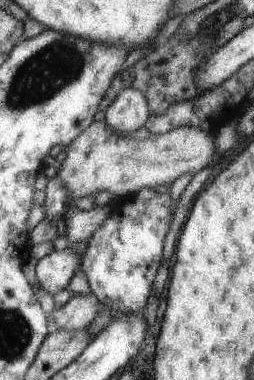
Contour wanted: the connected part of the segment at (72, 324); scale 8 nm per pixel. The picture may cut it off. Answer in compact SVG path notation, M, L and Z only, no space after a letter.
M73 294L67 305L48 314L48 324L51 331L84 329L92 323L102 308L102 302L94 294Z

